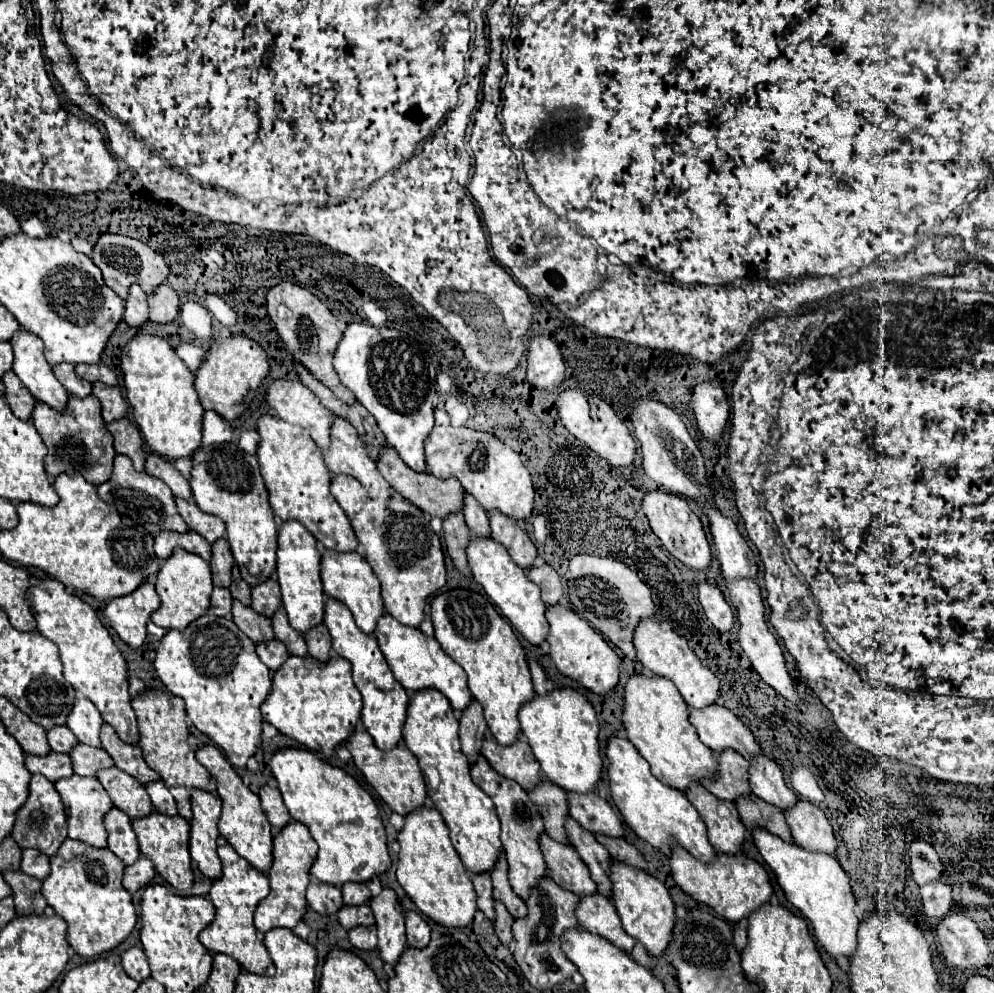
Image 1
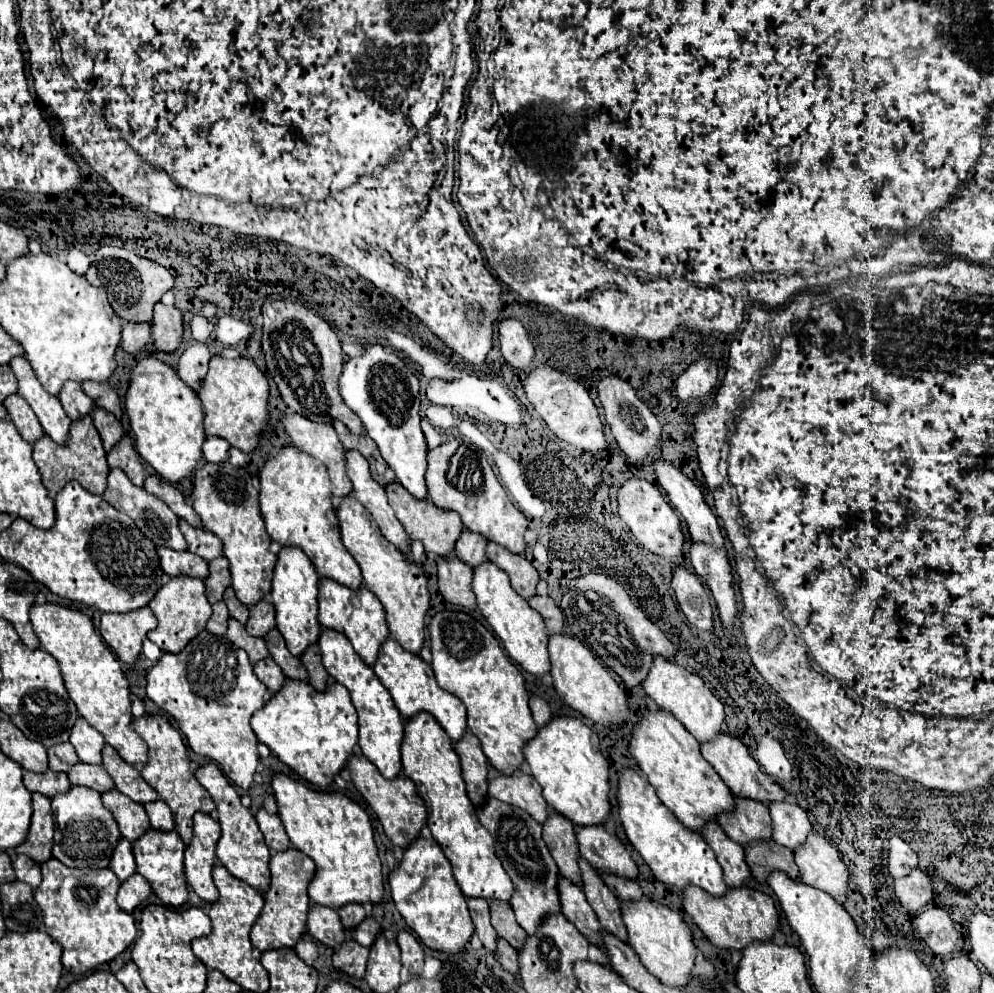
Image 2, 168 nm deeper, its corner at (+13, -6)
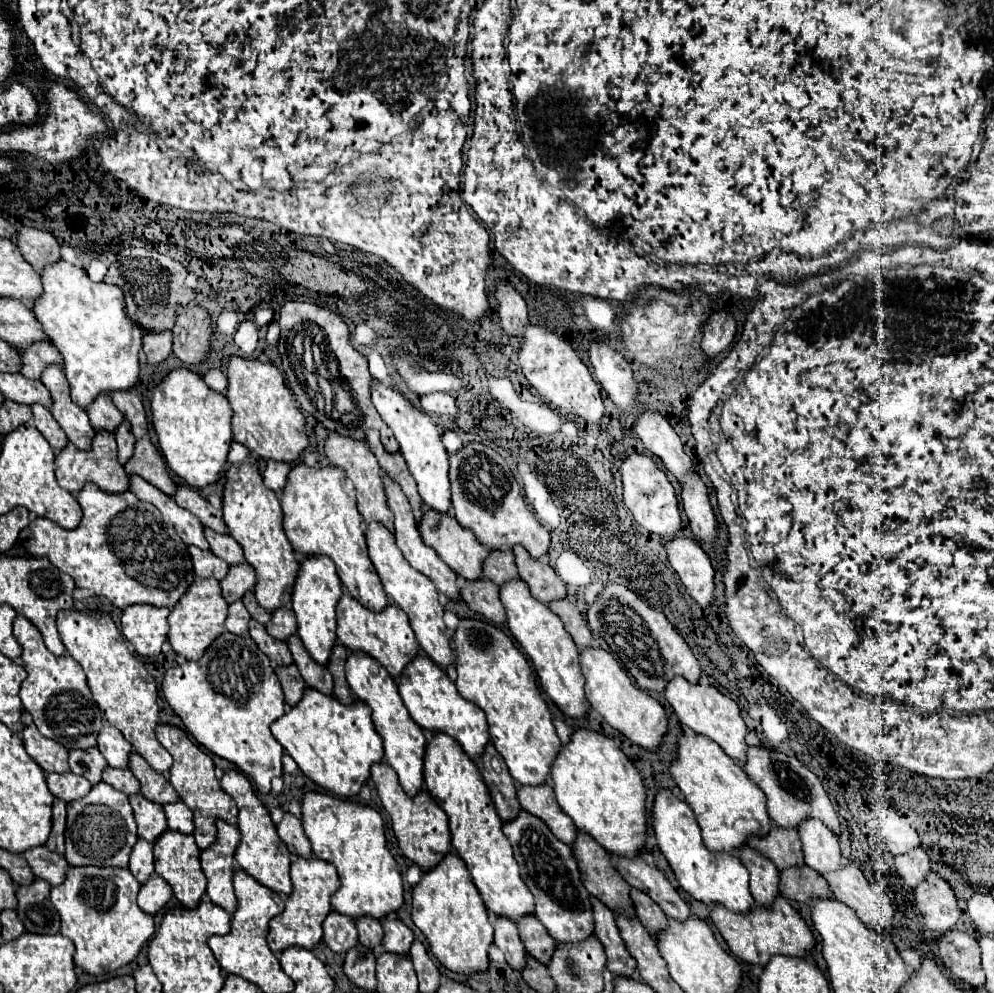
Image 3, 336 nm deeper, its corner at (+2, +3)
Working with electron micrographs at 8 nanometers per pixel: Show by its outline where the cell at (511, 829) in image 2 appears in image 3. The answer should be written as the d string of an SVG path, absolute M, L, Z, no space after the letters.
M524 810L518 814L518 818L504 824L504 834L514 848L514 858L520 864L522 878L536 898L534 914L546 926L550 936L560 944L578 944L592 936L594 918L590 892L580 880L580 870L570 848L564 842L558 842L558 838L550 834L548 826L540 818L534 818Z

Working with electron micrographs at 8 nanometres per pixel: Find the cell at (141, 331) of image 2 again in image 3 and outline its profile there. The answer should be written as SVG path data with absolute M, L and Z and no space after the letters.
M146 332L142 340L144 340L144 354L150 364L164 362L172 352L172 334L170 332L162 332L162 334Z

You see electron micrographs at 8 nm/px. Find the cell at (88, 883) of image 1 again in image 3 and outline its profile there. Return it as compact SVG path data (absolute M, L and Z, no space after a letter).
M70 868L66 880L52 888L50 900L60 912L60 934L70 938L76 946L74 964L86 974L100 976L114 972L140 954L142 946L156 932L154 918L142 912L136 904L140 882L128 868Z

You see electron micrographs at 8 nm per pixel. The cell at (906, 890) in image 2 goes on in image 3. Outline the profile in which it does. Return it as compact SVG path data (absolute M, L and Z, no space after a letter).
M916 848L916 850L910 850L908 854L896 856L894 864L896 864L900 878L910 888L914 888L916 882L920 882L930 872L930 858L922 848Z

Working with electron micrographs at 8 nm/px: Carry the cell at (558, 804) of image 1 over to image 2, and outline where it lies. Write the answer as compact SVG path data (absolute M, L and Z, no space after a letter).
M549 809L547 821L543 823L543 841L551 851L551 857L555 859L559 871L567 875L573 883L581 885L579 879L579 867L577 867L577 839L575 839L575 827L571 821L567 821L561 813L555 813Z

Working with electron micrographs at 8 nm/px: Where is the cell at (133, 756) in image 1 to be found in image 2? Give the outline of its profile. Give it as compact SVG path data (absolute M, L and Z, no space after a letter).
M111 745L103 747L101 757L105 771L115 781L115 789L119 789L123 795L131 797L137 803L149 803L157 799L155 789L141 777L141 773L133 765L125 763Z

